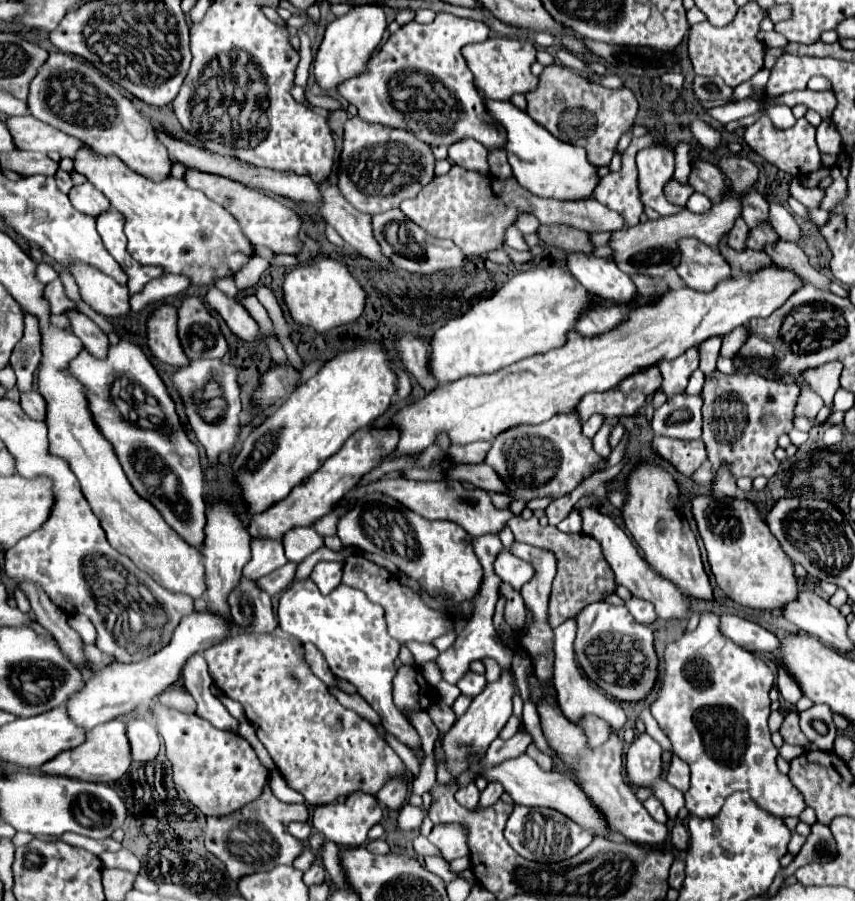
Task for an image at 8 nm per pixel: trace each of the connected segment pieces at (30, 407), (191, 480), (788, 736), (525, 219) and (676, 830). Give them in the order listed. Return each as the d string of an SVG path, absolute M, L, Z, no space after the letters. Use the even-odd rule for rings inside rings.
M36 390L28 394L20 394L20 406L30 418L36 418L38 422L46 420L46 400Z
M120 338L118 344L110 344L110 350L108 350L106 358L94 358L84 348L70 362L66 372L70 376L78 378L78 382L82 382L82 386L86 390L86 396L88 396L90 414L92 414L98 430L102 432L102 436L108 442L112 442L114 452L118 454L118 460L122 462L122 468L124 468L130 484L134 486L134 490L142 498L152 502L160 510L160 514L166 518L166 522L186 542L190 542L192 546L202 546L204 524L206 524L206 516L204 516L206 504L204 504L204 496L202 496L204 494L204 478L202 478L202 470L200 470L198 448L188 440L184 428L180 426L174 402L168 396L164 382L156 374L154 366L150 364L150 360L142 352L142 348L134 342L130 342L128 338ZM120 376L128 376L130 378L130 388L134 388L134 390L130 390L130 408L128 406L120 408L112 400L110 390L112 390L112 384ZM138 448L148 448L150 454L156 454L168 470L176 472L176 490L178 492L174 496L160 496L160 494L148 492L146 484L140 480L140 476L132 468Z
M788 710L788 712L786 712L784 722L782 722L782 728L780 728L780 734L782 734L782 738L784 738L786 744L812 746L812 748L816 750L816 746L810 744L810 742L804 738L804 734L802 734L802 730L800 730L800 726L798 726L798 712L796 712L796 710Z
M520 214L518 216L518 222L514 224L522 234L528 234L528 232L536 232L536 228L538 228L538 218L534 218L532 214Z
M676 822L676 824L672 826L672 832L670 832L670 842L674 844L674 848L676 848L680 854L684 854L684 852L688 850L688 830L684 828L684 824Z

